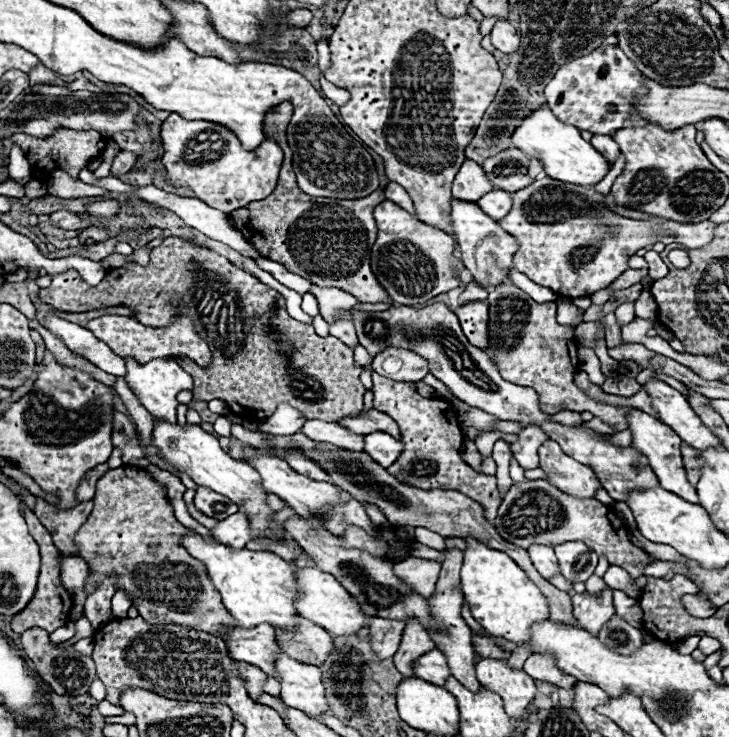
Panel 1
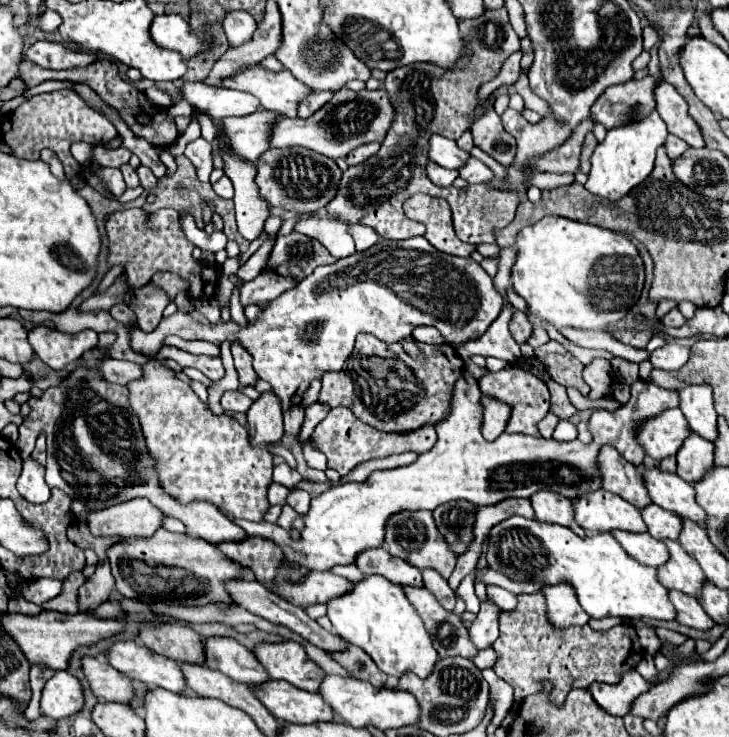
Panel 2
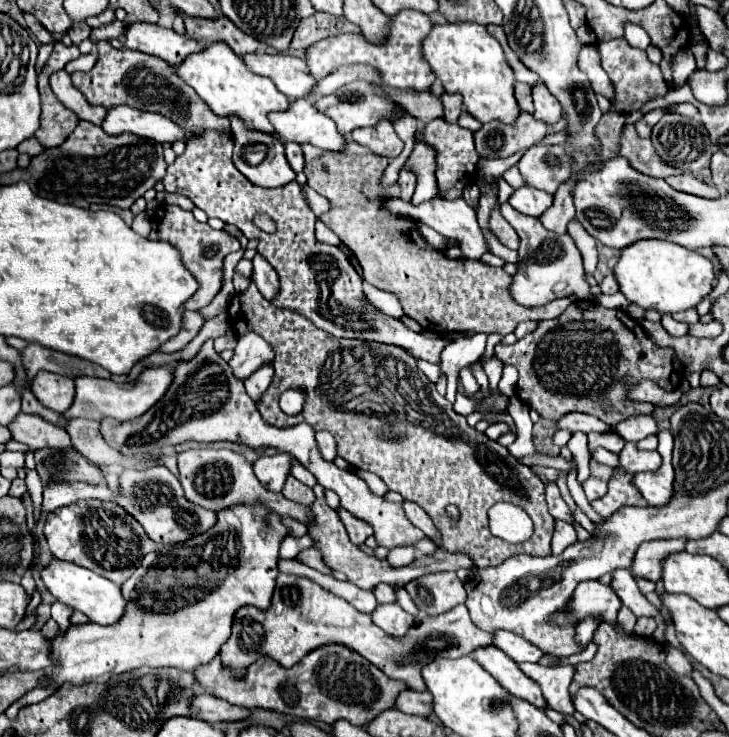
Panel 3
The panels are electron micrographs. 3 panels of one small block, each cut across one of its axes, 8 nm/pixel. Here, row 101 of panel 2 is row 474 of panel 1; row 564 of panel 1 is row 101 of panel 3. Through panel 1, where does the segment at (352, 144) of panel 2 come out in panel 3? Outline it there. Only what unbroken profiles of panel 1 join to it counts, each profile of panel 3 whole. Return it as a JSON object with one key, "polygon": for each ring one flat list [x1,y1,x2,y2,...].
{"polygon":[[518,82,516,84,516,100,518,100,518,106,522,112,534,112,534,106,532,106,532,86,530,84,522,84]]}

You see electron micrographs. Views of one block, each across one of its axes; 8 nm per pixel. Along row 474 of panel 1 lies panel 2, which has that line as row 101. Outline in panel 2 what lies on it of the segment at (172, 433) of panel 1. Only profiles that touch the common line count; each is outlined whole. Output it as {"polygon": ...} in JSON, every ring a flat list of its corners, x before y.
{"polygon":[[186,82,180,98,186,98,194,110,210,114,216,120,226,116,248,116,262,110,260,102,252,94,230,88,214,88,204,82]]}

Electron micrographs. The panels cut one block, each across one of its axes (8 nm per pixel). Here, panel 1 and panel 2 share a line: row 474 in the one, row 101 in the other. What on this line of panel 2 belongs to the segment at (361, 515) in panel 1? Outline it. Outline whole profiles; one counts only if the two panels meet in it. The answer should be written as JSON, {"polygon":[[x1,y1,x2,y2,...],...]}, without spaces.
{"polygon":[[260,64,258,68,246,68,238,76,224,80,224,88,250,92,266,110,282,112,288,118,298,114,298,104,310,94,310,88,300,84,290,72,266,72]]}

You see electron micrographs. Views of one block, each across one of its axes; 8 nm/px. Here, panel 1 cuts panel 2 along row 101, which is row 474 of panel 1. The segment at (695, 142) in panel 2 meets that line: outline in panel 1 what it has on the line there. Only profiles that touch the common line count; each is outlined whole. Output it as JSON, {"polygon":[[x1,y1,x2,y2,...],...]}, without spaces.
{"polygon":[[632,408,628,412,628,428,632,430,632,448,640,450,648,458,654,474,660,480,660,486,664,486,666,490,678,494,680,498,684,498,688,502,698,504,696,488,690,486,690,482,686,480,686,472,684,472,684,466,682,466,682,456,680,456,682,440,680,440,680,436,668,424,664,424,658,418,654,418,654,416,650,416,642,410,636,410,636,408]]}

